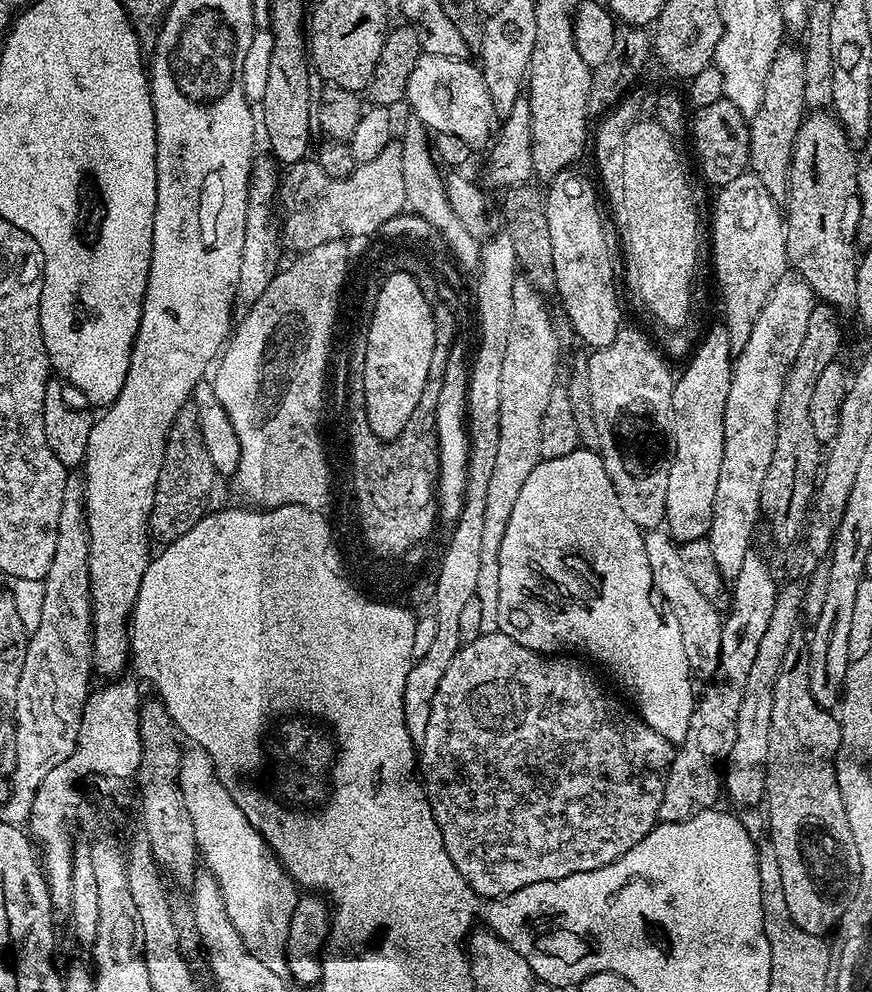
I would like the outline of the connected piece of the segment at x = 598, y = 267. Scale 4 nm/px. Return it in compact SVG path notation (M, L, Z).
M569 170L567 172L557 172L551 177L549 188L546 188L544 204L546 210L546 219L550 224L551 249L553 251L554 274L556 275L555 295L560 295L560 300L564 303L564 312L568 315L568 320L572 323L572 328L589 344L589 349L595 350L602 346L610 346L610 342L614 342L614 338L620 333L622 321L620 321L620 300L616 297L616 272L612 269L612 252L608 249L608 236L604 233L604 220L600 217L600 204L596 201L596 188L577 170Z

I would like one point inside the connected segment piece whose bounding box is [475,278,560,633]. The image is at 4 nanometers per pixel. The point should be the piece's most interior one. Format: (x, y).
(532, 352)

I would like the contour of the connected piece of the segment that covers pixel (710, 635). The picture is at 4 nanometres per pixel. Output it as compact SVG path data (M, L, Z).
M645 531L644 545L646 562L650 562L652 587L658 593L659 599L661 601L664 599L668 603L665 604L667 611L672 612L674 618L678 618L678 626L682 630L682 646L686 646L686 662L689 669L697 677L714 677L719 669L719 655L722 654L724 621L721 609L714 607L710 598L705 598L702 590L698 590L698 586L694 586L694 582L686 575L680 545L668 535L667 531Z

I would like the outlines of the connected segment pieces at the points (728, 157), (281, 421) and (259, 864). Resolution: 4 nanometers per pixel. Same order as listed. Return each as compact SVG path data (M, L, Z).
M729 100L713 102L711 106L695 109L690 116L690 140L696 151L696 160L700 163L700 172L715 186L734 182L744 172L749 171L748 155L750 154L750 134L748 133L749 117L734 106Z
M327 240L309 252L299 253L289 268L281 267L270 286L266 286L266 294L247 309L248 317L235 325L210 380L212 394L226 410L230 431L236 435L240 447L232 484L248 499L245 501L249 505L260 510L287 504L324 510L332 496L332 476L320 441L320 415L324 412L328 347L334 341L334 334L328 330L331 304L335 303L336 287L344 277L344 243L344 240Z
M199 750L191 751L185 751L180 761L180 789L186 798L186 810L190 810L190 822L194 822L194 838L203 867L214 874L222 890L222 902L226 902L226 914L230 914L230 922L234 922L234 930L242 934L246 946L256 944L254 955L266 962L270 970L283 973L286 968L284 947L298 885L284 871L262 834L250 826L226 786L216 779L216 768L208 755Z

